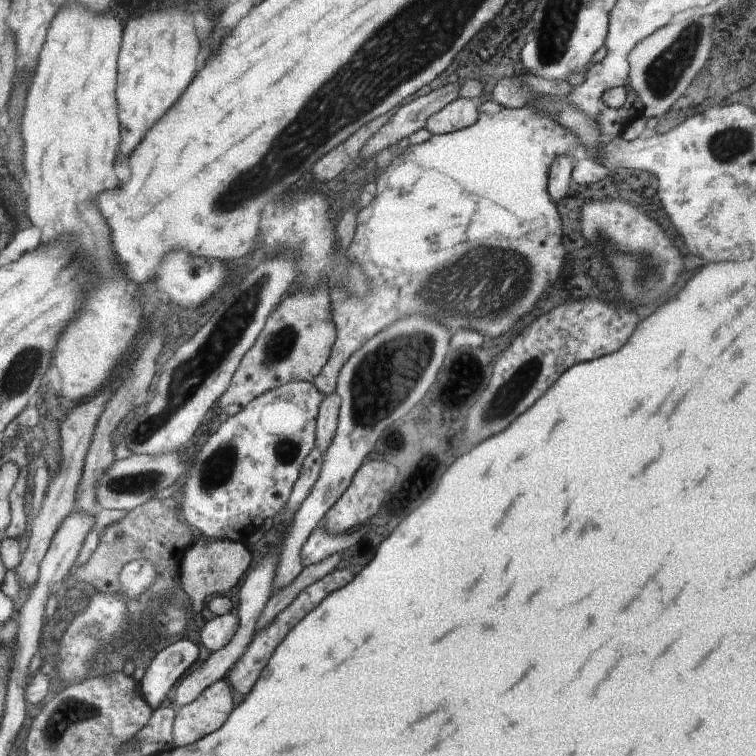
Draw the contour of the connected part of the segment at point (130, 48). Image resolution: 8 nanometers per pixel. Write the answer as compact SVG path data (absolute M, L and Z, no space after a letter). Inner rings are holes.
M184 8L154 10L128 22L118 56L118 120L120 120L120 154L130 156L132 150L156 122L178 102L182 92L196 78L196 56L200 50L194 32L192 14Z

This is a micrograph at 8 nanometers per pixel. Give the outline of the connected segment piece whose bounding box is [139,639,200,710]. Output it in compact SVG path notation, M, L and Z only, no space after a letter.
M185 639L166 646L154 656L139 682L144 700L152 710L162 704L182 674L198 660L199 652L196 643Z

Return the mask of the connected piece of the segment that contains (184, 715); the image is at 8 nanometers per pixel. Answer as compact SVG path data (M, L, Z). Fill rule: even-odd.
M224 679L211 684L190 704L178 708L171 734L176 747L188 746L207 734L218 730L232 710L233 691Z

